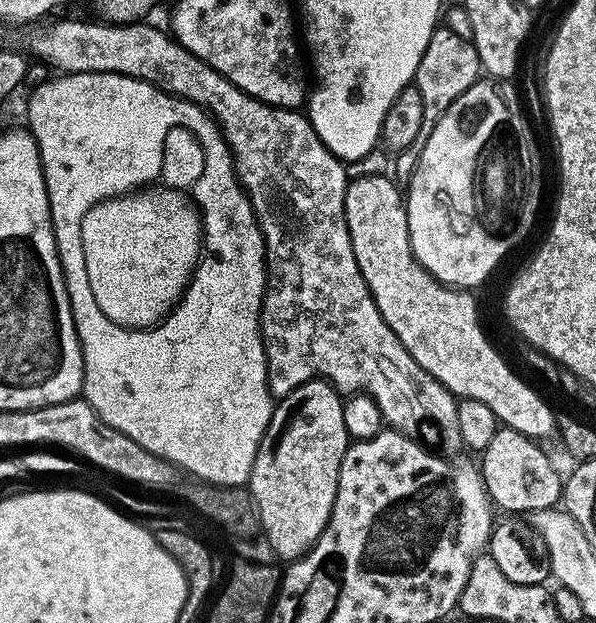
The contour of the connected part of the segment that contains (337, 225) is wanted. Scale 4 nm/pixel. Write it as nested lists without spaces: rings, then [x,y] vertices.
[[[93,21],[34,24],[25,37],[29,44],[28,52],[46,61],[51,68],[57,69],[53,71],[61,75],[118,73],[146,81],[172,97],[182,97],[184,101],[191,102],[221,126],[221,133],[229,145],[229,154],[233,156],[237,182],[249,196],[253,214],[265,240],[261,338],[267,359],[269,394],[274,399],[280,399],[308,381],[329,381],[342,395],[365,393],[375,399],[382,422],[388,428],[429,447],[460,450],[458,398],[449,393],[443,383],[427,375],[427,371],[423,371],[423,367],[419,367],[411,355],[407,355],[407,347],[395,339],[395,331],[391,331],[383,315],[379,315],[379,307],[375,307],[375,299],[359,271],[359,263],[355,263],[355,251],[347,231],[345,165],[321,142],[319,135],[315,135],[308,116],[297,109],[280,109],[278,105],[268,105],[247,95],[226,77],[219,75],[219,71],[203,63],[203,59],[191,55],[191,51],[187,51],[187,47],[180,45],[176,37],[166,30],[165,34],[163,30],[146,23],[111,25]]]

